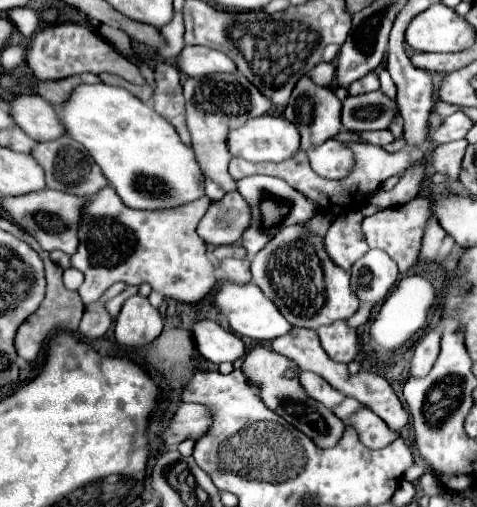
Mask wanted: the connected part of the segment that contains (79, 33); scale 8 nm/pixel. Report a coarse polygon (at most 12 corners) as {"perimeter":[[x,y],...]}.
{"perimeter":[[76,22],[50,24],[26,48],[42,80],[110,72],[144,78],[104,38]]}

